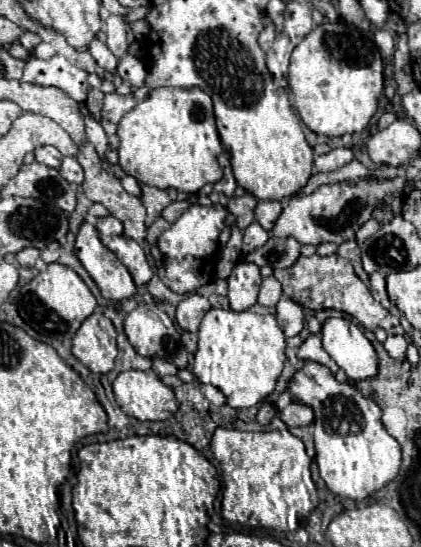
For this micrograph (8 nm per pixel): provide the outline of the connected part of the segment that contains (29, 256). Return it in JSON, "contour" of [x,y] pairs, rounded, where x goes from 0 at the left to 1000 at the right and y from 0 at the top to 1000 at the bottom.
{"contour":[[[59,453],[59,457],[50,457],[45,464],[40,464],[40,479],[50,483],[50,486],[83,486],[83,475],[93,472],[93,457],[88,453]]]}

